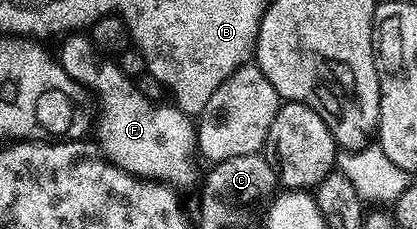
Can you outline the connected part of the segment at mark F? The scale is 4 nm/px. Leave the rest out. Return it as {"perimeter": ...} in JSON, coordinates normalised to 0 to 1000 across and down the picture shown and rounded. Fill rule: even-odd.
{"perimeter":[[[177,135],[146,188],[141,262],[151,310],[201,371],[237,463],[228,616],[252,686],[321,773],[393,790],[417,817],[458,803],[472,773],[477,707],[465,515],[424,472],[422,454],[396,459],[333,415],[321,341],[305,332],[269,245],[245,231],[201,140]]]}

